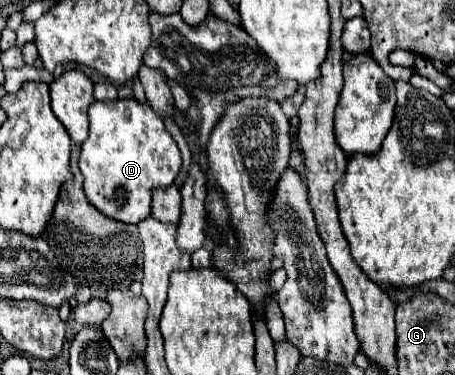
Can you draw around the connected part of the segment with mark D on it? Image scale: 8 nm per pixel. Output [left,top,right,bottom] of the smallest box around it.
[78,98,182,224]

